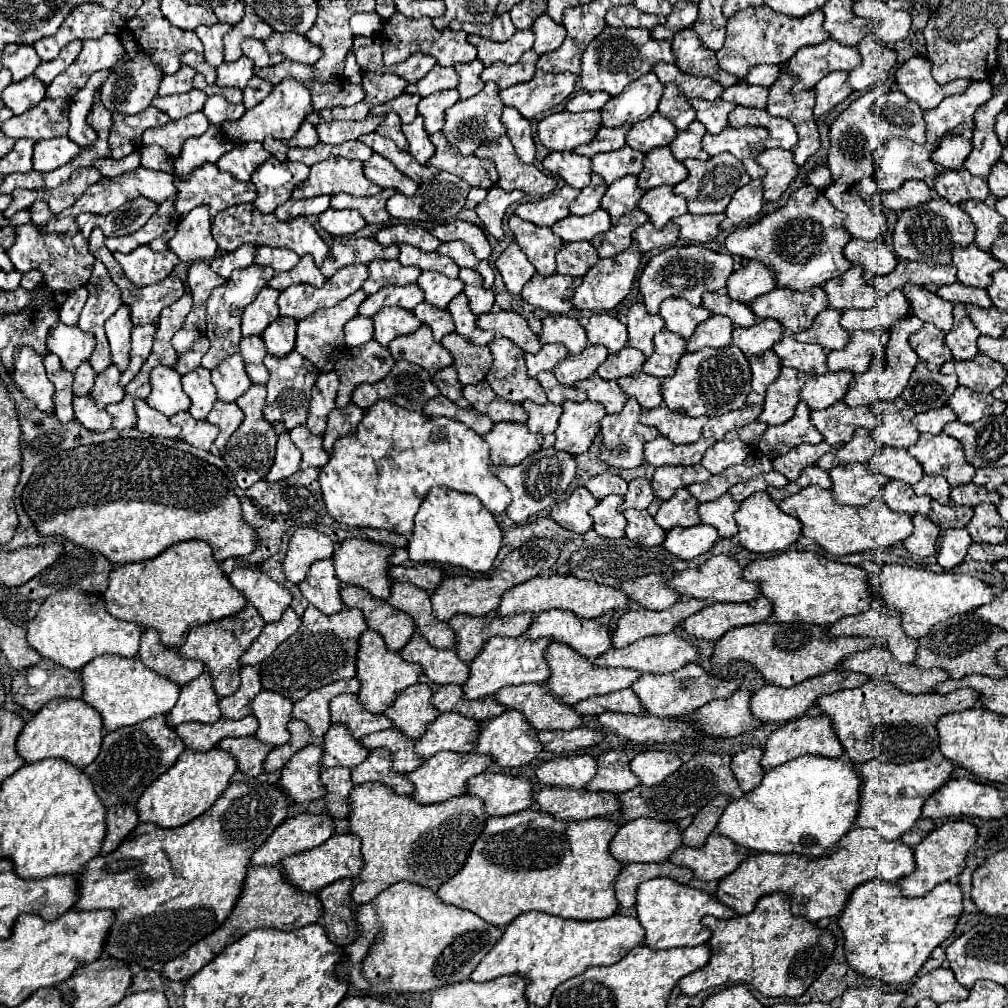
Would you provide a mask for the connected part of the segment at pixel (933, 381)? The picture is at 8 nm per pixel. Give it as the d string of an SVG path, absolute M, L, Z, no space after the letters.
M919 362L901 398L909 402L915 408L915 412L927 412L933 408L943 408L957 386L959 384L955 376L943 376L939 372L931 372L927 370L925 362Z

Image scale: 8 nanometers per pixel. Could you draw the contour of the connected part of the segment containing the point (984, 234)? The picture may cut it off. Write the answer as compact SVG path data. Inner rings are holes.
M967 200L963 204L963 208L967 210L967 214L971 216L973 224L975 224L975 244L989 252L991 246L995 244L995 240L1003 234L1001 226L1003 226L1003 218L995 212L995 208L989 208L985 202L981 200Z

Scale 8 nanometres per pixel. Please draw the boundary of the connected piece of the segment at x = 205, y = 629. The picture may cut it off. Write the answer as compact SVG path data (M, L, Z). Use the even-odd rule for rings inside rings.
M247 604L241 612L237 612L233 616L227 616L227 618L215 620L213 624L209 622L209 624L203 624L199 628L189 630L185 644L179 646L179 654L183 658L203 662L205 670L211 674L213 688L219 698L231 696L239 686L239 668L241 668L239 656L251 646L251 642L259 636L263 626L265 626L265 622L259 616L259 612L251 604Z

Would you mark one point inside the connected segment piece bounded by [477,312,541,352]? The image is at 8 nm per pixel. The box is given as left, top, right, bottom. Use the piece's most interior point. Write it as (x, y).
(508, 324)

